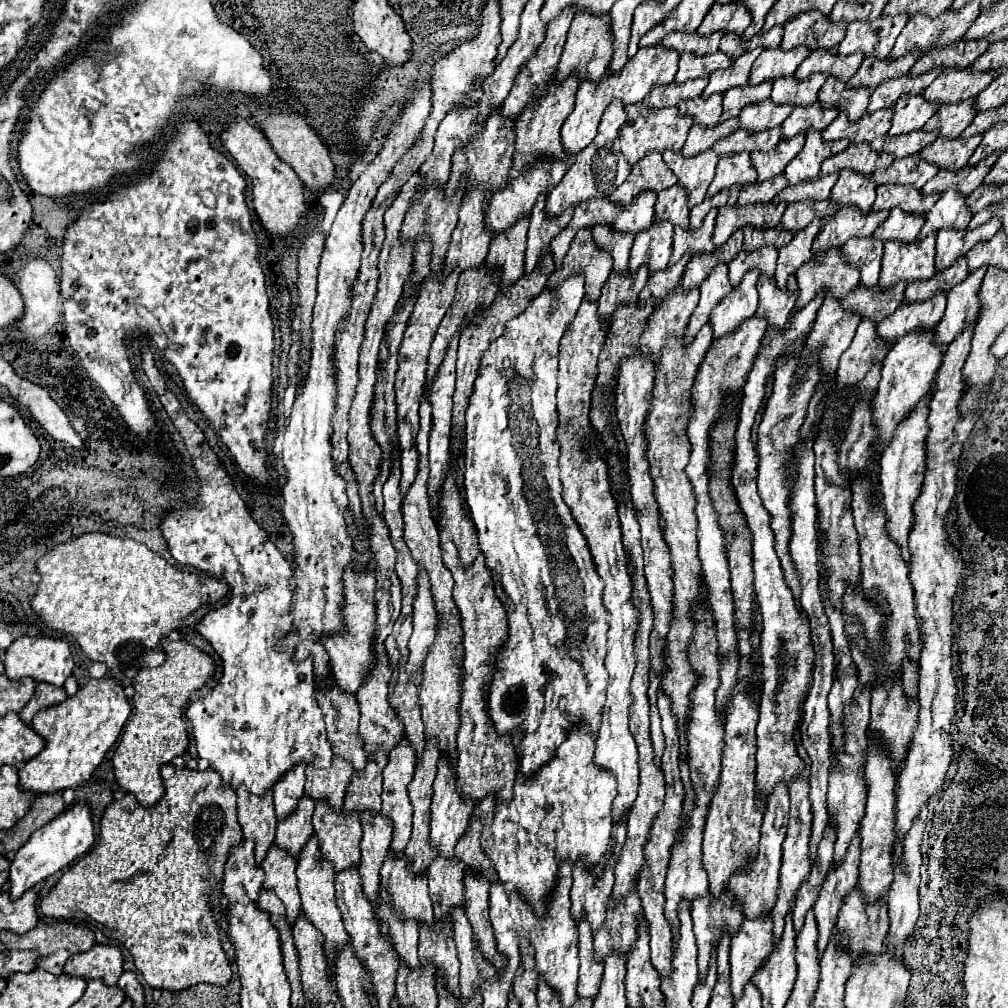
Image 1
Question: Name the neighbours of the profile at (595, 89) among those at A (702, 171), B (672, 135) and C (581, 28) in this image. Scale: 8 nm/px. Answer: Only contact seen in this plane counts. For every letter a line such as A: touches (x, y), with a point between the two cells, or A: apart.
A: apart
B: touches (635, 103)
C: touches (595, 80)

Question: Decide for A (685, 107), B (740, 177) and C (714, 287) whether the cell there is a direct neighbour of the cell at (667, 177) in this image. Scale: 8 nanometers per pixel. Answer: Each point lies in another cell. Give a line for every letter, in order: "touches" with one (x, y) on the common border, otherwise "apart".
A: apart
B: apart
C: apart

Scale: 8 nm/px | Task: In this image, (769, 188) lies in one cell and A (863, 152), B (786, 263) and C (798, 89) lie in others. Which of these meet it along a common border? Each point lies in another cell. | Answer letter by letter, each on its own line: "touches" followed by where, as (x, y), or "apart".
A: apart
B: apart
C: apart

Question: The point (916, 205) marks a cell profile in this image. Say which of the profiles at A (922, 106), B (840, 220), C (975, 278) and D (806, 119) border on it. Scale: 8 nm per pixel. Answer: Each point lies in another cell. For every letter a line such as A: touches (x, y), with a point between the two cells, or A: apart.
A: apart
B: touches (880, 209)
C: apart
D: apart

